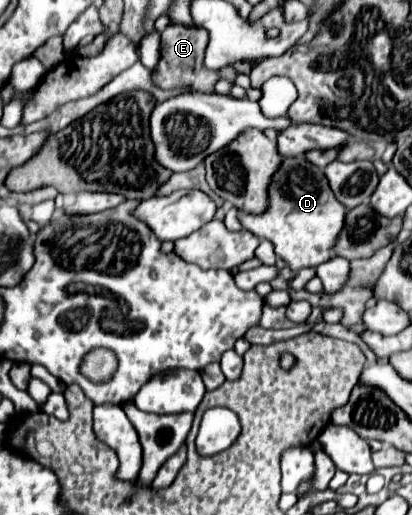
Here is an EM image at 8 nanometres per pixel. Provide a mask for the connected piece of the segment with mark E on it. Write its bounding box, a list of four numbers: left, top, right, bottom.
[154,24,218,92]

